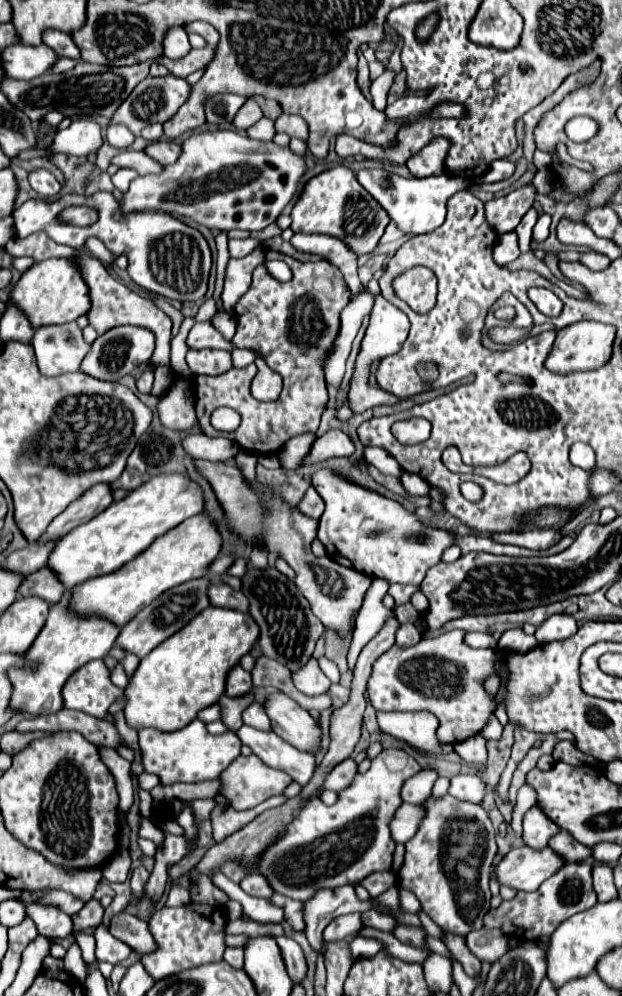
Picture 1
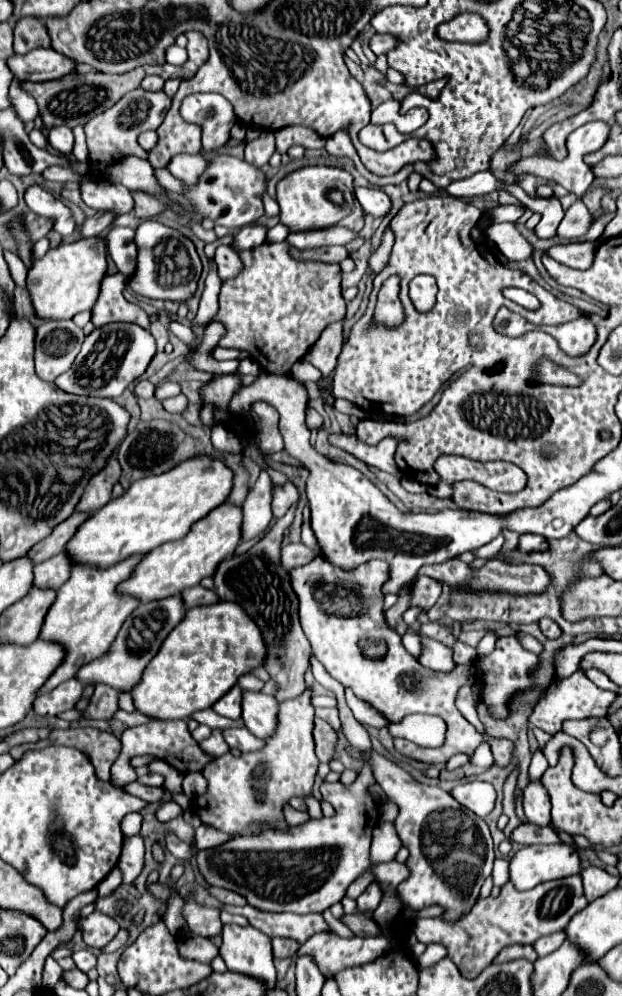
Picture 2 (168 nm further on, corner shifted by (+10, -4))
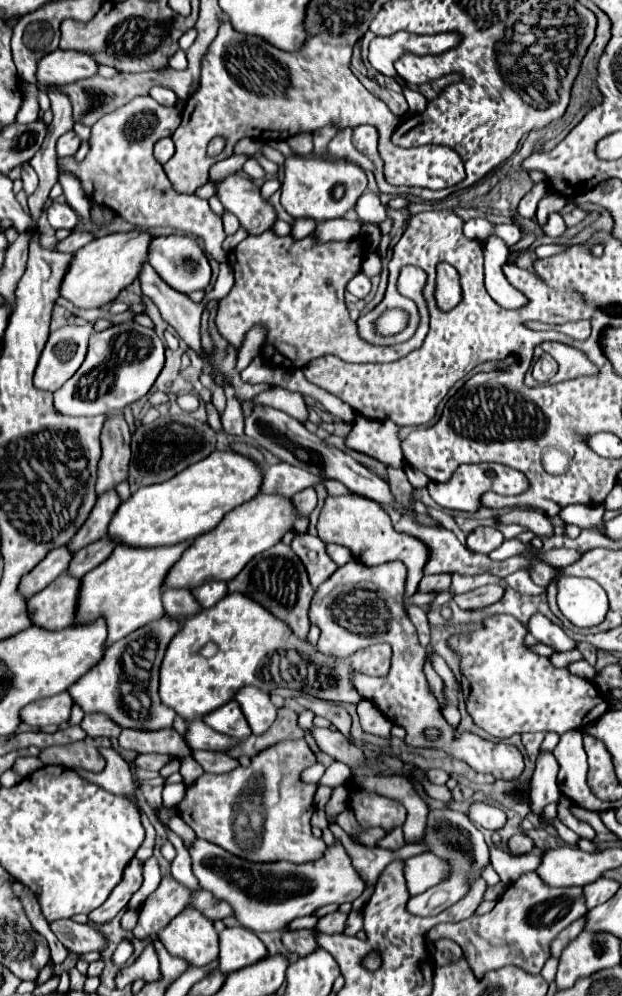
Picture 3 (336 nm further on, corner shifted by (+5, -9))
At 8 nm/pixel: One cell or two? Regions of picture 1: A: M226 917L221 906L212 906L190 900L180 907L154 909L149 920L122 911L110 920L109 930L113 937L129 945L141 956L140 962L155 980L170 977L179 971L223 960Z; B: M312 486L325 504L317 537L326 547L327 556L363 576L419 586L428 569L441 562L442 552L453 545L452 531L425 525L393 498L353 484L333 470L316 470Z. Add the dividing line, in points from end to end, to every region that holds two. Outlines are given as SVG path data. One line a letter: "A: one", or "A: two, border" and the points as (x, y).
A: two, border (147, 920), (149, 931), (155, 940), (157, 948), (153, 952), (141, 956)
B: one

